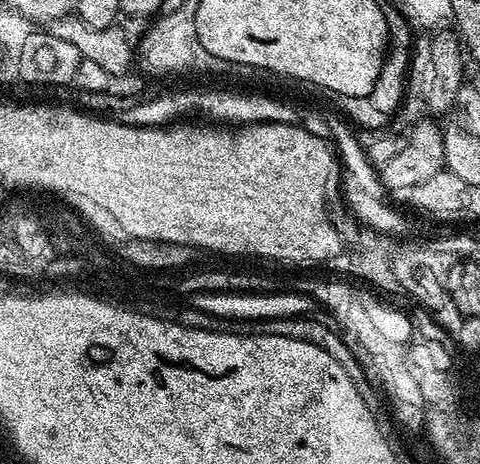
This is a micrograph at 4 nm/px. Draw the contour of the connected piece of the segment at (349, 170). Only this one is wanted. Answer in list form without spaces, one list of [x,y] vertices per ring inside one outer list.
[[[328,116],[328,133],[333,142],[339,165],[342,170],[342,182],[340,188],[344,192],[347,204],[353,210],[361,225],[382,234],[401,239],[426,238],[431,235],[428,227],[421,222],[403,214],[402,211],[392,206],[387,198],[388,192],[382,182],[381,175],[373,161],[369,160],[365,150],[356,138],[351,125],[341,116]]]

